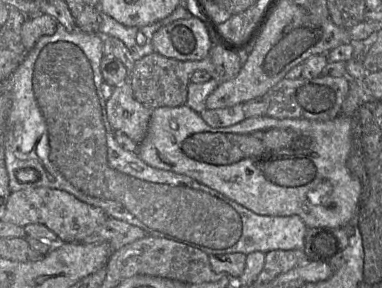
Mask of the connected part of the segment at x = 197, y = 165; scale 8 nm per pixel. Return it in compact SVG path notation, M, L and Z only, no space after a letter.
M183 105L179 107L159 107L151 111L148 131L143 141L138 145L137 155L143 162L153 168L186 175L197 182L216 190L256 214L269 216L297 215L303 220L307 228L339 228L347 224L354 216L362 193L360 180L352 174L348 167L352 148L352 122L348 116L342 113L330 121L276 119L264 115L245 118L243 121L228 127L214 128L203 121L199 113L195 112L190 107Z

